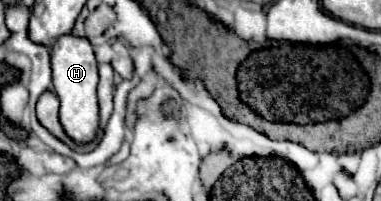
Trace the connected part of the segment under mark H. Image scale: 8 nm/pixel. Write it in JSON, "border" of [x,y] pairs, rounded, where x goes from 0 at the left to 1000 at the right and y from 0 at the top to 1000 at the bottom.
{"border":[[[186,164],[160,174],[134,244],[134,333],[139,333],[139,433],[155,473],[160,542],[155,592],[176,672],[202,711],[228,711],[249,682],[260,632],[260,532],[255,532],[255,303],[249,254],[234,194],[197,184]]]}

